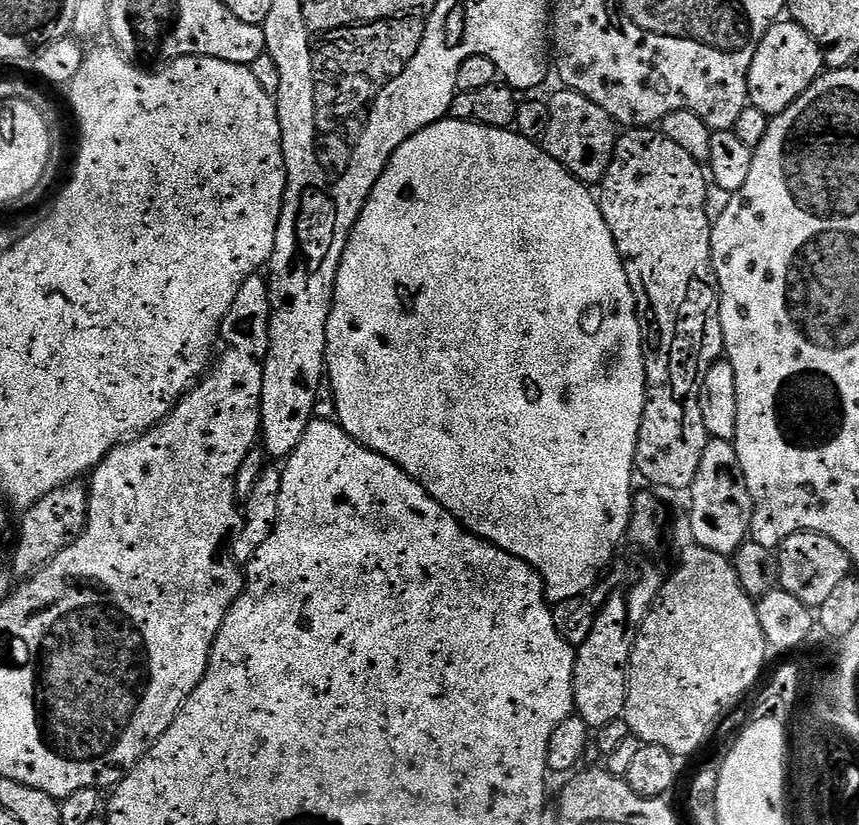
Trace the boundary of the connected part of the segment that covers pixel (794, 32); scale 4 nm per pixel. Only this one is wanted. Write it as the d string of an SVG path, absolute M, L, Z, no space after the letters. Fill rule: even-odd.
M784 18L766 30L766 38L750 62L748 103L768 117L782 114L825 71L824 53L813 36L791 19Z

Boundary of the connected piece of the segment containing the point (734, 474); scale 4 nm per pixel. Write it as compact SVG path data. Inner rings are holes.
M709 439L702 466L690 489L692 495L692 540L706 550L731 557L749 539L752 530L752 499L738 462L736 445L730 440Z

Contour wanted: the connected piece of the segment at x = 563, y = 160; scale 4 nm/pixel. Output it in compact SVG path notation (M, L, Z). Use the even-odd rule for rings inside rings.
M559 90L548 104L548 125L542 137L542 147L554 162L561 164L574 178L589 186L599 185L614 158L618 139L618 125L615 120L594 106L594 102L584 99L582 94Z

